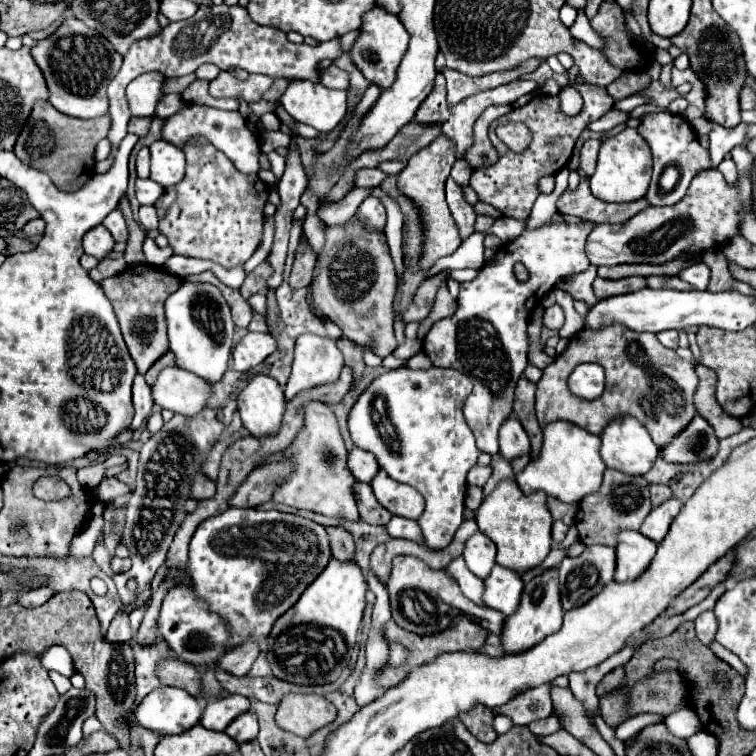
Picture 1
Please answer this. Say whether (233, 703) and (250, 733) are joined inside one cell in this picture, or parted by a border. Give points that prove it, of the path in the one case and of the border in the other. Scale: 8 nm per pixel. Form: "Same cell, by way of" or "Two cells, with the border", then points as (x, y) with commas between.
Two cells, with the border (225, 731), (228, 724), (231, 724), (236, 716), (250, 709)

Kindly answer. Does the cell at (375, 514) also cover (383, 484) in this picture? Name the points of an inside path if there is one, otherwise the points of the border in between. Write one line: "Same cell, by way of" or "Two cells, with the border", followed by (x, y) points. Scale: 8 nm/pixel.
Two cells, with the border (371, 483), (374, 494), (378, 499), (378, 502), (382, 506), (384, 506), (384, 508), (386, 508), (388, 512), (391, 512), (393, 515)

